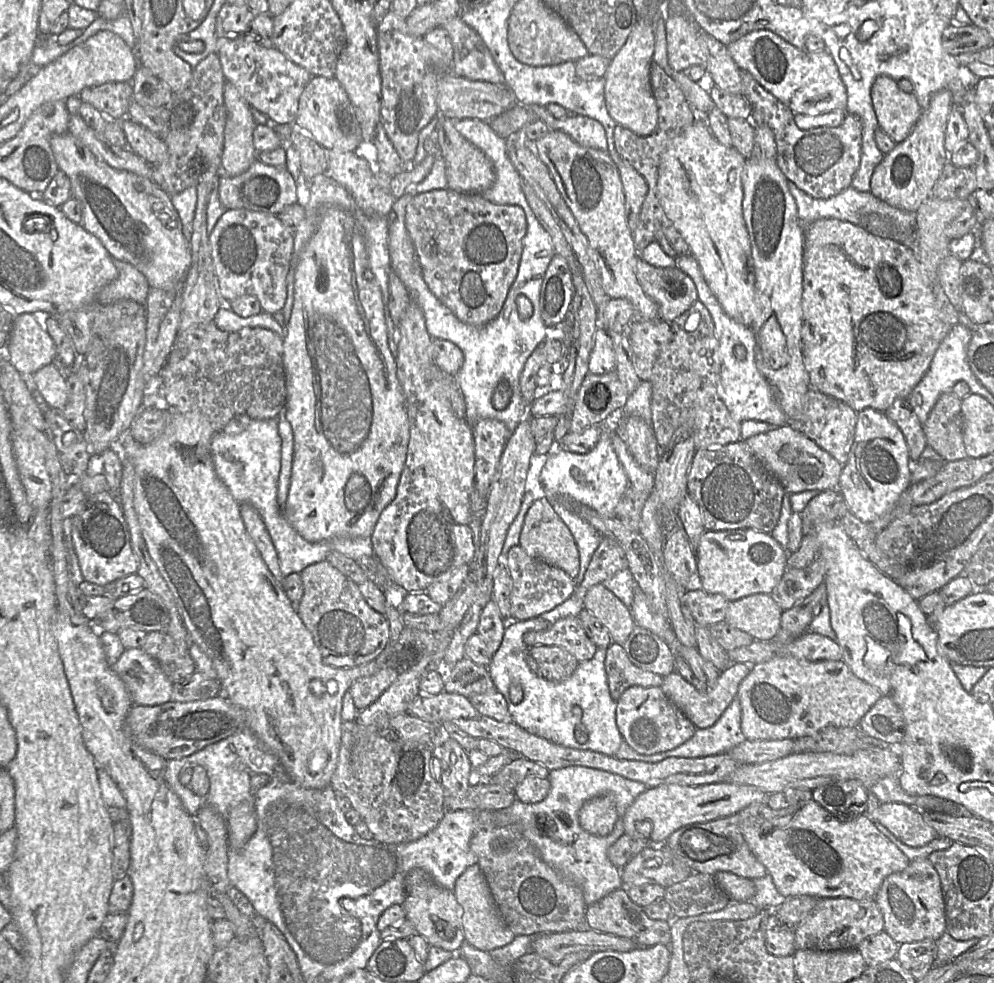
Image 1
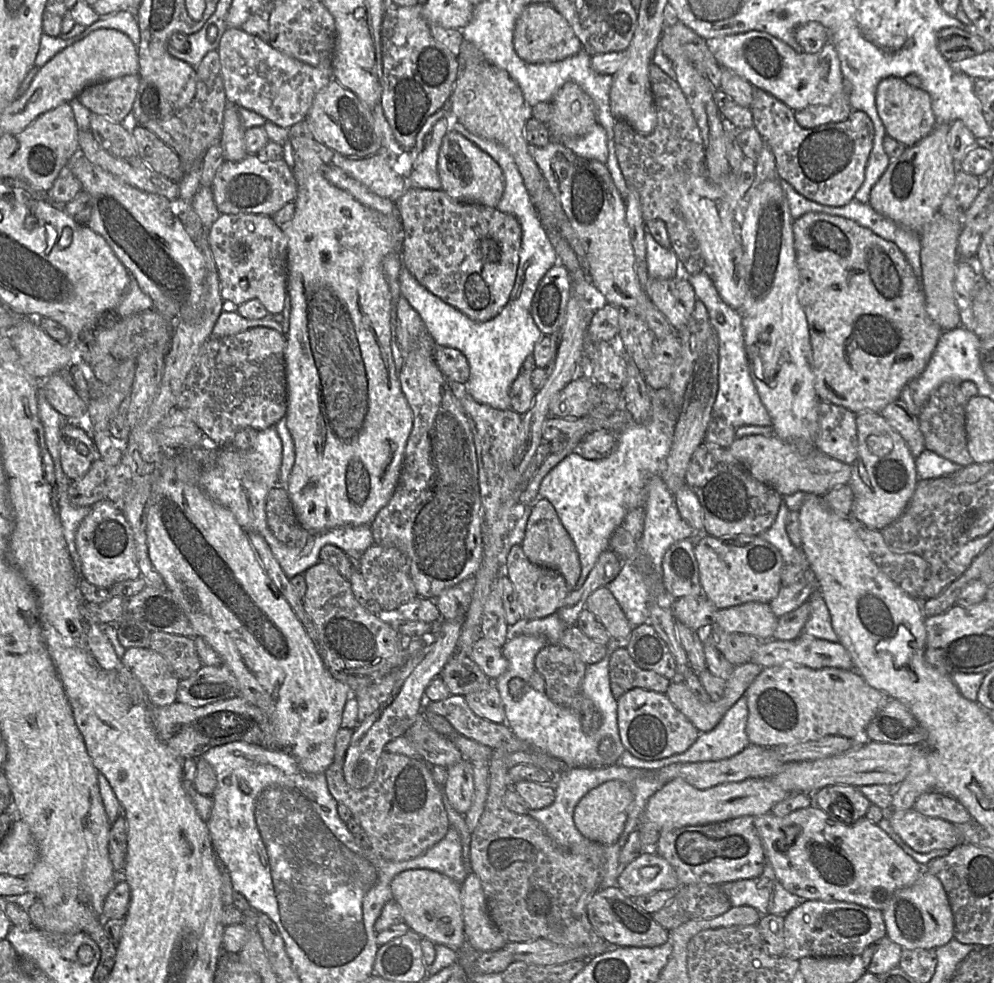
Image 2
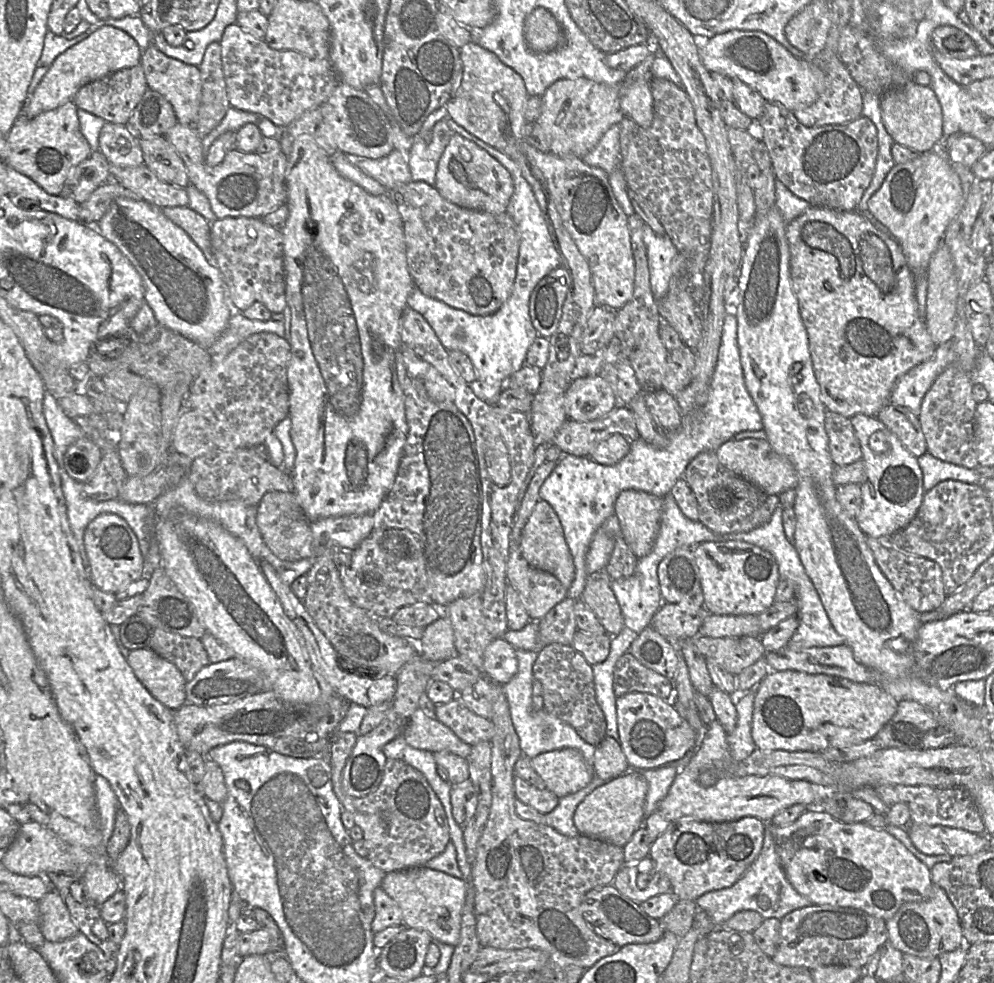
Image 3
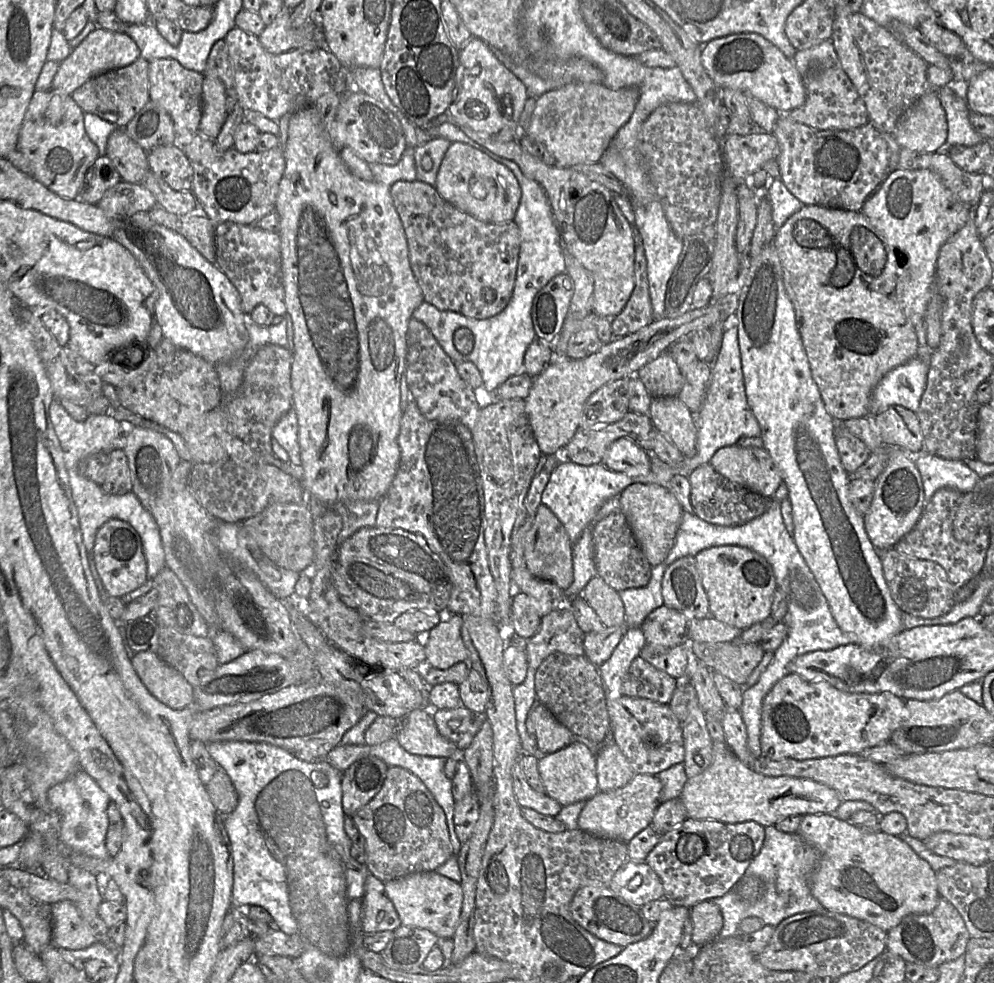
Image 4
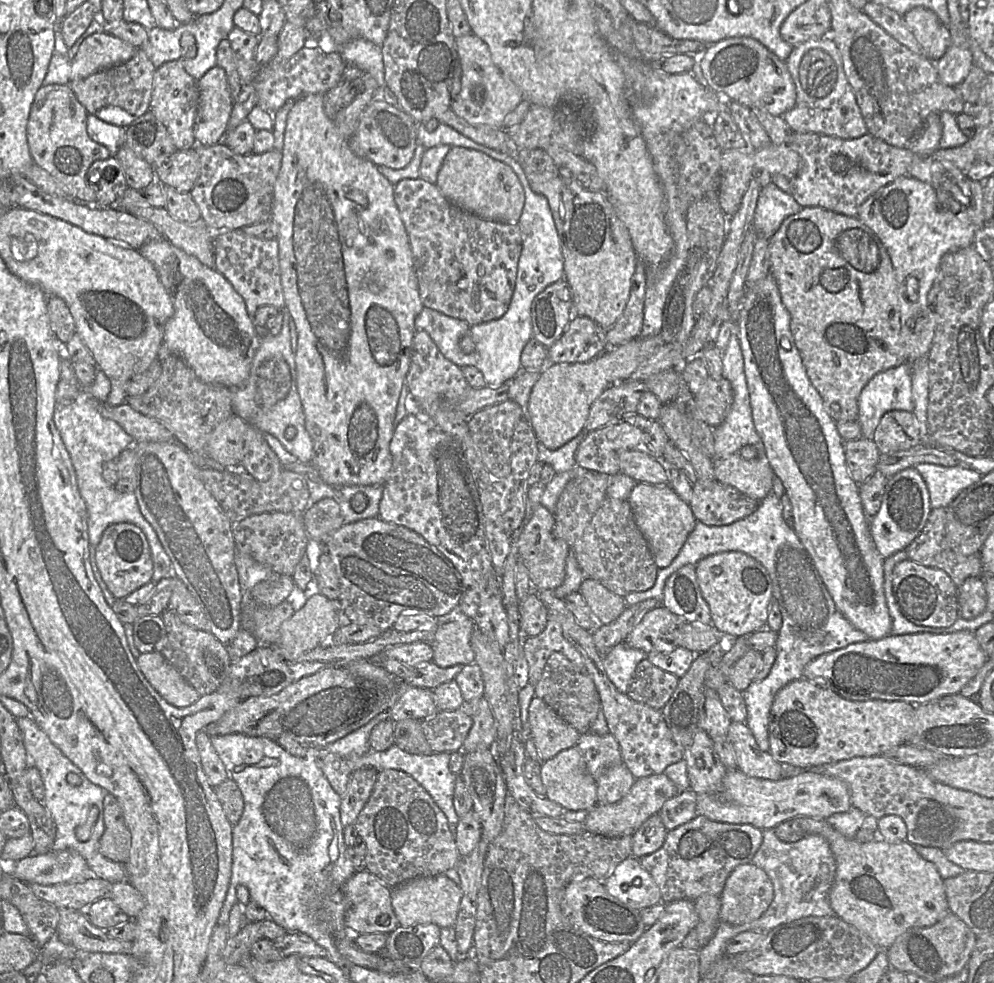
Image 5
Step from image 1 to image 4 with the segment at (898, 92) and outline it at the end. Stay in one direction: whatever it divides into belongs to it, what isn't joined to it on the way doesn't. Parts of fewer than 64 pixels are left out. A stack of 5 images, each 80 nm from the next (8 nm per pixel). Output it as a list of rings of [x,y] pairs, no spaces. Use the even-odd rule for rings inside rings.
[[[937,91],[924,94],[900,117],[893,136],[901,148],[925,153],[946,150],[947,120]]]

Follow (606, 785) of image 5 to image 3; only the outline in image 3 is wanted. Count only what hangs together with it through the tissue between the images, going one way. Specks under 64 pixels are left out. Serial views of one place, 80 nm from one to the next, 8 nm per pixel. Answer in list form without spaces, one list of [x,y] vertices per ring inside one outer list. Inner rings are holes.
[[[606,736],[596,747],[593,768],[595,775],[603,781],[610,781],[629,771],[629,763],[620,743]]]

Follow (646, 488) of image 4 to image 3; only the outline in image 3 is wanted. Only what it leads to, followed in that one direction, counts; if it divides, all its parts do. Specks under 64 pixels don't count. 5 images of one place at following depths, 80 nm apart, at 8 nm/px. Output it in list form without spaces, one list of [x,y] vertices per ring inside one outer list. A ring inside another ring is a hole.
[[[632,489],[618,495],[615,514],[621,534],[637,558],[652,550],[660,529],[662,511],[663,497]]]

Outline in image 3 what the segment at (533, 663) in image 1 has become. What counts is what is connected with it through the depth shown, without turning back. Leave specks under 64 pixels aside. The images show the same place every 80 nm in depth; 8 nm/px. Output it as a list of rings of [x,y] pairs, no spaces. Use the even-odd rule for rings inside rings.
[[[570,645],[544,646],[533,665],[534,679],[542,685],[544,708],[572,726],[586,742],[597,746],[606,737],[605,716],[597,703],[593,669],[583,655]]]

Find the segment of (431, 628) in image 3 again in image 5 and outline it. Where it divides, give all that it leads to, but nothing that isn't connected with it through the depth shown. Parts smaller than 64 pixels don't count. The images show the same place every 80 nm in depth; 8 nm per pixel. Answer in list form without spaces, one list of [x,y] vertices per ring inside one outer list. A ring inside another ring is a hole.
[[[457,611],[454,619],[440,624],[432,642],[432,662],[446,668],[453,665],[474,663],[475,654],[470,645],[470,637],[476,624],[465,614]]]

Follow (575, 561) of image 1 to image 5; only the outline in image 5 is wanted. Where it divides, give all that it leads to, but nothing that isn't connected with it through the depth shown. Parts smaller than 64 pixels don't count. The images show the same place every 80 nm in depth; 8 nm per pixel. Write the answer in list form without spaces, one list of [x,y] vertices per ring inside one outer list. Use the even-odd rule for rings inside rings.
[[[542,505],[537,506],[531,520],[520,532],[516,543],[516,553],[537,590],[554,591],[563,583],[569,546],[555,535],[554,516]]]

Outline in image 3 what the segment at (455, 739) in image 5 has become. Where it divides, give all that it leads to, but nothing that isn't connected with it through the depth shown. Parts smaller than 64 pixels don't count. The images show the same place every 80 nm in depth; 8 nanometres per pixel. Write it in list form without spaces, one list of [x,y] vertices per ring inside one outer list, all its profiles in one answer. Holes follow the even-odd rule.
[[[458,696],[448,703],[435,705],[434,717],[471,746],[482,741],[491,742],[494,735],[491,720],[475,714]]]

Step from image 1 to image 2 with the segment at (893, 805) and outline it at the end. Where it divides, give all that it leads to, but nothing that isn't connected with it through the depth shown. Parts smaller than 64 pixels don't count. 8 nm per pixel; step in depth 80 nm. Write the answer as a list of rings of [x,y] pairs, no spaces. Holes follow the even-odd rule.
[[[914,808],[886,813],[893,830],[919,853],[953,849],[963,843],[956,826],[940,818],[921,814]]]

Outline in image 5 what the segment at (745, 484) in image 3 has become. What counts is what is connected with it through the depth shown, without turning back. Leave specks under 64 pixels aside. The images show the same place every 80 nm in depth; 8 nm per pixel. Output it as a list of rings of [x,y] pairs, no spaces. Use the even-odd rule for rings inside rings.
[[[698,479],[689,502],[695,519],[708,526],[730,525],[751,515],[758,505],[758,500],[717,479]]]

